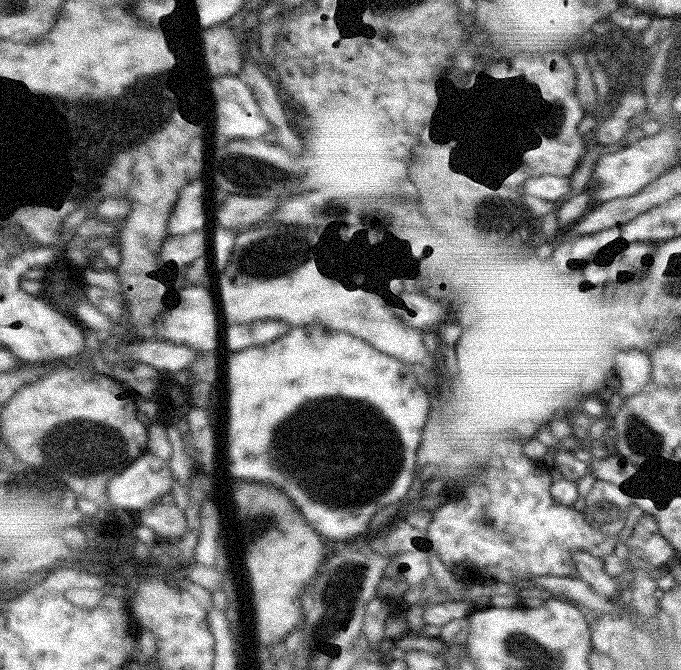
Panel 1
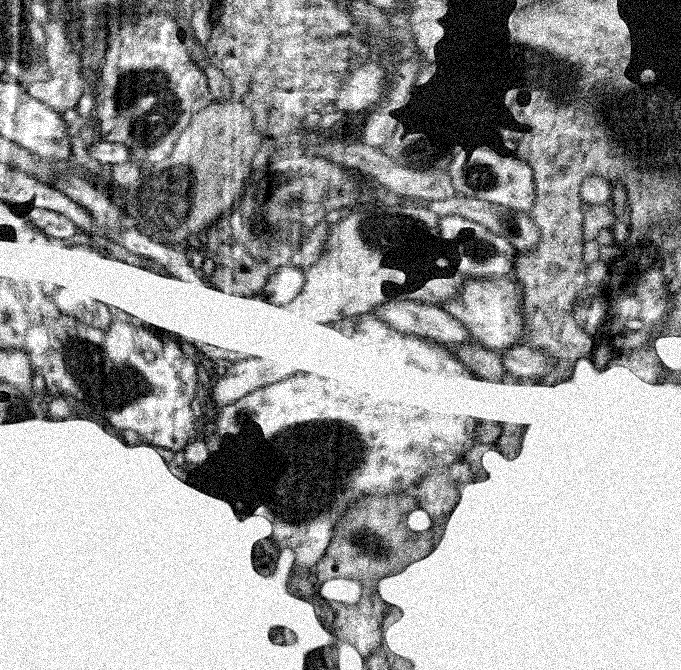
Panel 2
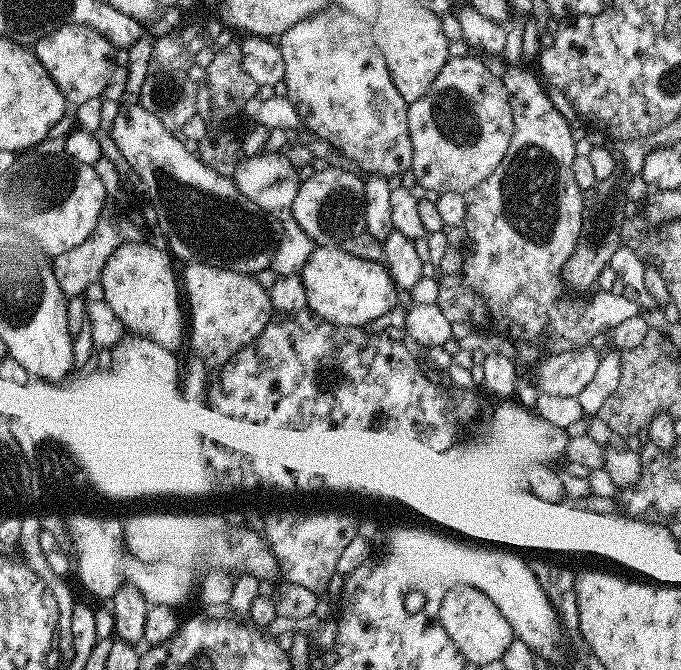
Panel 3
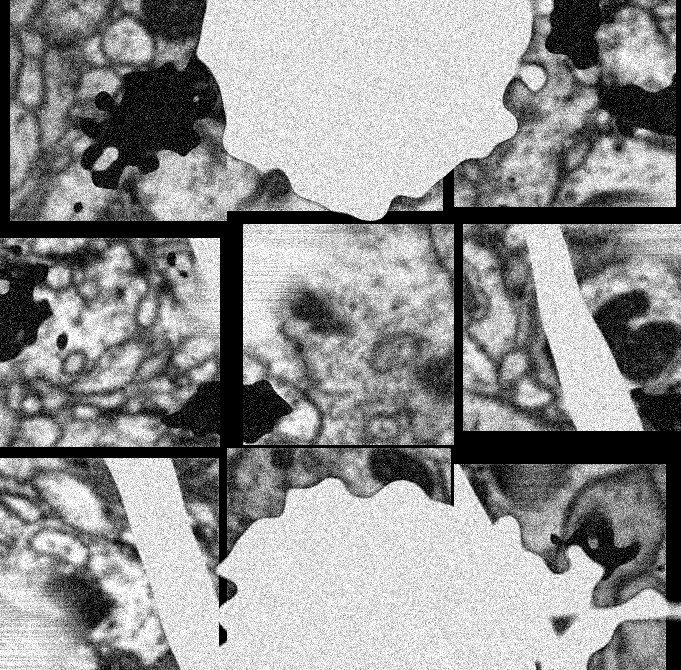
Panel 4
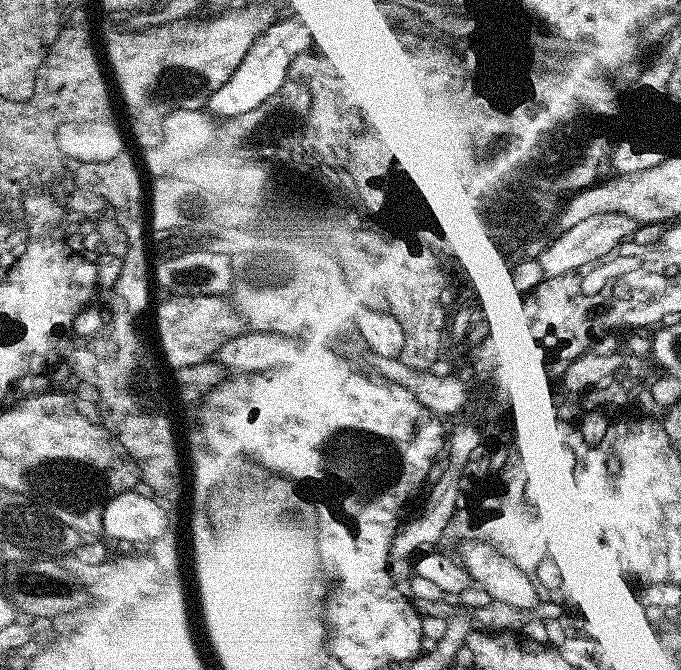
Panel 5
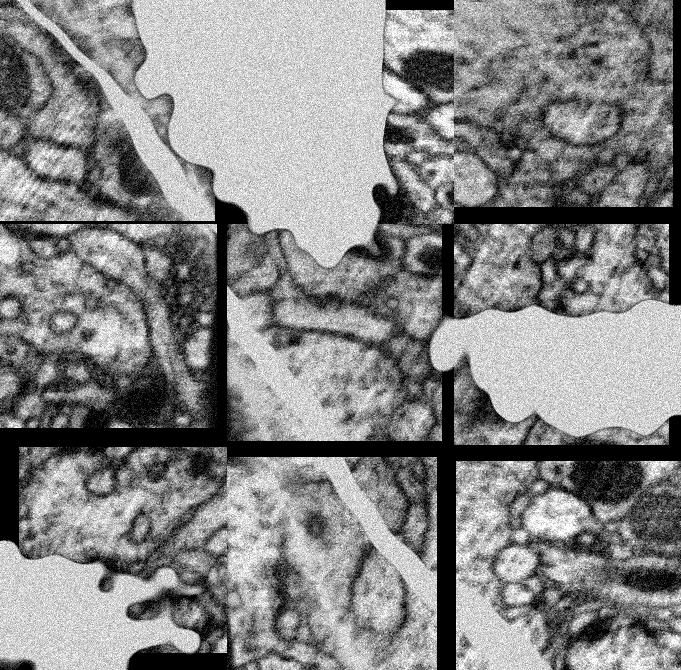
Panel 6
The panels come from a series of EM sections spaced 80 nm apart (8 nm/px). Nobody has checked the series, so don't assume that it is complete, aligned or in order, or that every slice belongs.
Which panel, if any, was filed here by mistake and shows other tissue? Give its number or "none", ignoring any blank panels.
3

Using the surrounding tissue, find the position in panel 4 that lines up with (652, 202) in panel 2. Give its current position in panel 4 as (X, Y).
(436, 439)

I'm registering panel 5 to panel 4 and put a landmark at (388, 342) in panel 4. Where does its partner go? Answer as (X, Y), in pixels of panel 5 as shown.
(95, 131)

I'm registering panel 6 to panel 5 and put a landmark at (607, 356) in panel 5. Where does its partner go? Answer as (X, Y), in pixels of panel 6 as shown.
(77, 388)

